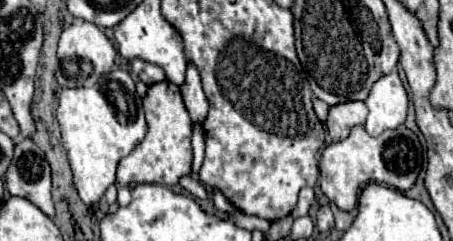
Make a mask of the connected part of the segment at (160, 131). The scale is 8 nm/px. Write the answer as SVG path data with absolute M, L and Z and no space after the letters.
M171 82L153 84L143 98L143 108L147 116L147 136L145 140L119 162L117 168L117 184L177 184L179 176L189 174L191 164L191 120L189 114L183 110L183 98L179 86Z

